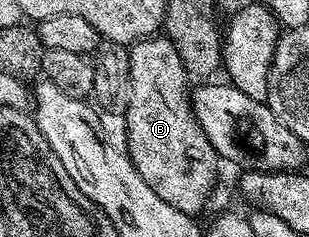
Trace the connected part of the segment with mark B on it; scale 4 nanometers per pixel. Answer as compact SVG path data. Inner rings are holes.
M165 34L147 36L129 45L130 93L126 117L126 152L134 168L168 206L194 218L210 200L218 180L220 157L190 109L188 73L176 46Z

